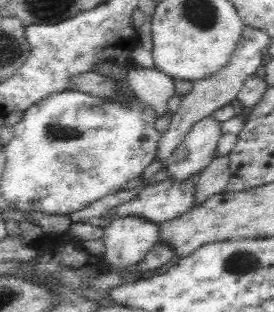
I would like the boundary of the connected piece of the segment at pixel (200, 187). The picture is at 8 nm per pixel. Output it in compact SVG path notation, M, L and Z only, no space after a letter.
M215 157L196 178L196 202L200 205L214 195L225 192L231 174L230 158Z

